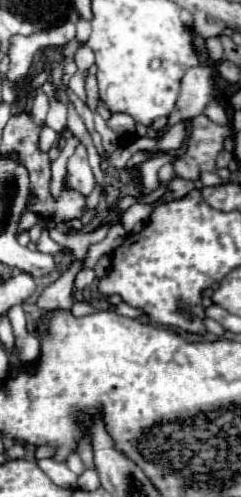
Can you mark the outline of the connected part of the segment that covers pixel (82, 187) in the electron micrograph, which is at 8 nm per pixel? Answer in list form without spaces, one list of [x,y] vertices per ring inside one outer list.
[[[83,144],[77,146],[75,154],[67,162],[67,186],[85,196],[89,196],[95,186],[95,176],[87,162],[87,148]]]

